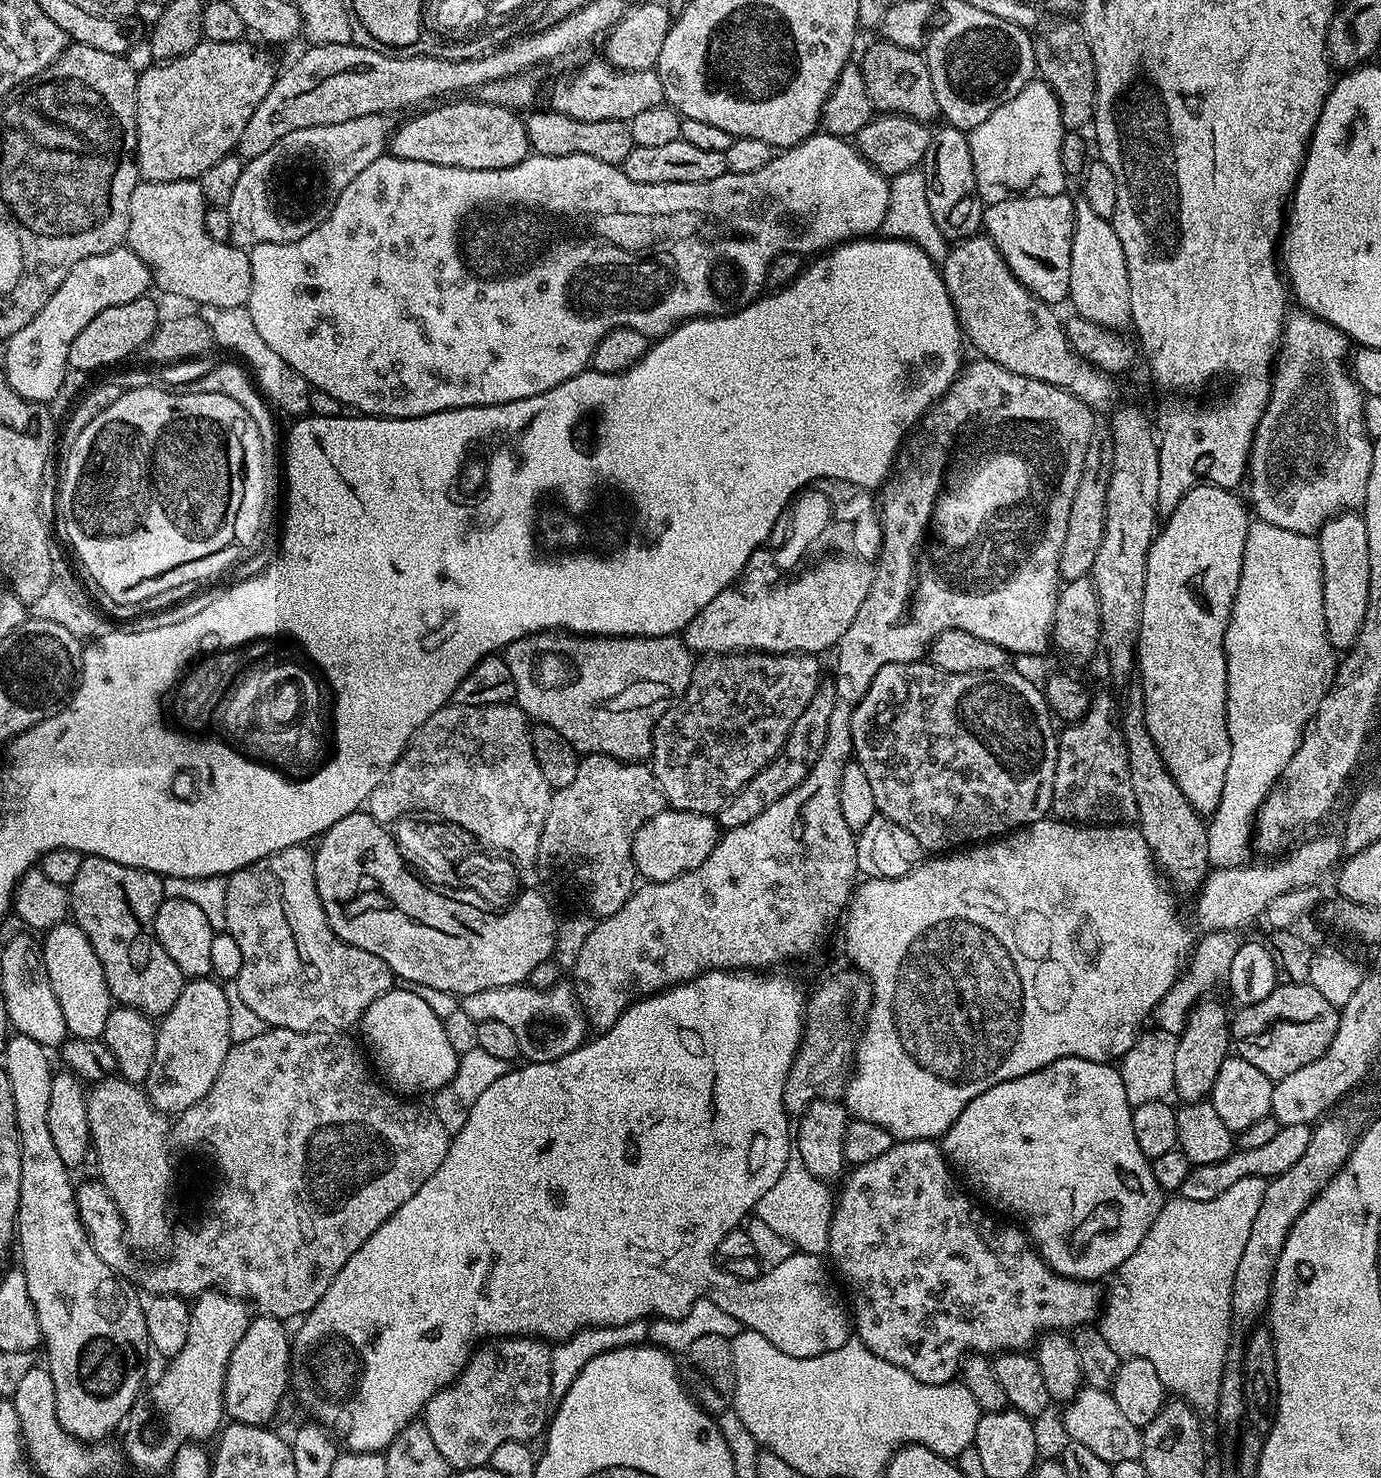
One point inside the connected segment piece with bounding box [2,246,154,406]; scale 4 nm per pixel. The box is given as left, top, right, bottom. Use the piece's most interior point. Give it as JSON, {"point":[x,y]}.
{"point":[36,359]}

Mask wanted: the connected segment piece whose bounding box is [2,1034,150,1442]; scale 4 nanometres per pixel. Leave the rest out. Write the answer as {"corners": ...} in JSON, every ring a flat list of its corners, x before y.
{"corners":[[12,1034,7,1044,3,1045,2,1052,2,1070,10,1078,10,1094,14,1094,14,1114,22,1158,20,1205,14,1233,18,1248,20,1244,18,1264,24,1270,26,1290,30,1290,30,1302,34,1302,34,1310,38,1314,42,1348,46,1353,46,1362,48,1358,48,1372,52,1375,54,1415,57,1424,62,1425,71,1436,85,1442,104,1442,127,1416,129,1419,130,1413,137,1407,136,1399,144,1384,144,1355,149,1355,150,1345,142,1296,122,1277,116,1276,116,1268,106,1266,106,1262,94,1254,94,1246,90,1246,80,1221,76,1188,72,1184,73,1173,62,1162,50,1135,48,1115,54,1067,48,1061,49,1049,34,1042,34,1038]]}

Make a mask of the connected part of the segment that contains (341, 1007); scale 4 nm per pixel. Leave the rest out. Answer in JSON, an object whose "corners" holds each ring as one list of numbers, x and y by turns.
{"corners":[[307,847,278,850,233,872,226,881,224,928,238,942,238,950,242,950,242,970,236,975,234,992,268,1028,299,1032,348,1030,351,1024,359,1025,364,1012,377,998,392,991,394,977,386,962,367,950,342,942,329,926,316,889,314,856]]}

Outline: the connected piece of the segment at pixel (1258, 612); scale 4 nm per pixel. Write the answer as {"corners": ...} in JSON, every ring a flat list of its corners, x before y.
{"corners":[[1259,518,1249,523,1246,548,1242,554,1242,574,1224,635,1230,766,1226,766,1222,798,1207,821,1210,846,1208,863,1212,868,1243,868,1253,859,1256,815,1276,785,1276,779,1282,770,1286,770,1286,762,1294,758,1305,728,1330,690,1332,679,1336,677,1338,656,1328,641,1326,614,1322,614,1323,581,1320,541,1315,535,1282,530,1282,526,1274,526]]}

